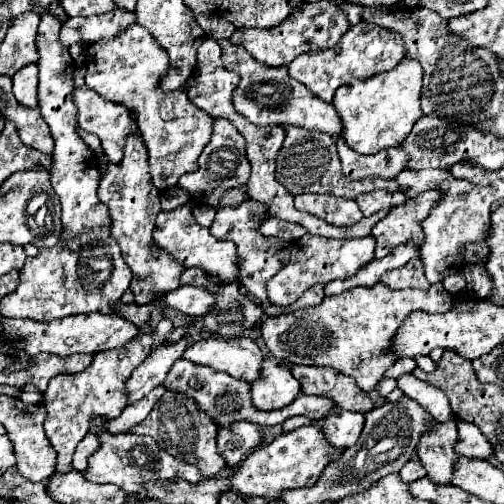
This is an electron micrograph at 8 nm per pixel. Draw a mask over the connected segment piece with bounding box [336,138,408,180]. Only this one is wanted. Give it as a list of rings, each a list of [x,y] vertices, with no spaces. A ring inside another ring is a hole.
[[[338,138],[336,146],[342,160],[342,174],[350,180],[366,178],[366,176],[396,178],[406,168],[408,162],[408,154],[400,146],[396,146],[394,150],[382,150],[382,154],[374,154],[374,156],[362,156],[350,150],[344,138]]]

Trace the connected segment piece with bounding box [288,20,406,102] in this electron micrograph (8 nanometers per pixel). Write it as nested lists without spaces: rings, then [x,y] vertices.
[[[362,20],[360,24],[350,26],[350,30],[342,36],[342,40],[334,48],[302,54],[288,64],[288,70],[290,76],[302,82],[308,90],[312,90],[316,98],[324,102],[332,102],[338,86],[348,84],[348,80],[352,78],[370,78],[376,72],[388,72],[394,66],[398,66],[402,58],[406,58],[406,48],[402,46],[402,36],[398,32]]]

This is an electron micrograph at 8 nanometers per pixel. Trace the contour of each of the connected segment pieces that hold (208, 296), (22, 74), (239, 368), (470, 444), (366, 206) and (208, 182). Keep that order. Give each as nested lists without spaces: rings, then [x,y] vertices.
[[[188,284],[180,286],[176,292],[164,294],[160,300],[162,300],[162,304],[170,306],[172,310],[184,312],[192,318],[202,318],[216,304],[216,298],[212,292],[202,290],[202,286],[188,286]]]
[[[28,64],[24,68],[20,68],[14,78],[14,96],[22,106],[28,108],[36,108],[38,106],[38,98],[36,98],[36,86],[38,86],[38,68],[36,64]]]
[[[204,338],[188,346],[184,358],[194,364],[226,372],[244,382],[254,382],[260,378],[260,366],[264,362],[262,350],[250,338]]]
[[[458,420],[458,442],[454,448],[458,450],[458,454],[468,458],[480,458],[480,460],[492,458],[492,446],[486,442],[478,426],[470,422]]]
[[[374,190],[370,194],[362,194],[356,198],[360,210],[364,216],[370,216],[386,206],[392,206],[392,192],[386,192],[386,190]]]
[[[216,118],[212,140],[200,154],[198,170],[184,174],[178,180],[178,186],[184,192],[188,192],[194,202],[216,208],[220,204],[222,194],[226,194],[226,190],[244,186],[248,182],[248,176],[250,176],[250,162],[246,158],[246,142],[244,142],[242,134],[238,134],[238,130],[234,130],[234,126],[230,122],[226,122],[224,118]]]

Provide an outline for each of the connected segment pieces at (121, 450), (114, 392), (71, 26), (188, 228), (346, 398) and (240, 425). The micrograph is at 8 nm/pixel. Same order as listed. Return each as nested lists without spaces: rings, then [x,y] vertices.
[[[104,432],[100,436],[100,442],[102,442],[102,446],[96,450],[96,454],[90,456],[88,468],[84,472],[84,478],[94,484],[116,484],[124,492],[132,494],[132,492],[138,492],[146,482],[154,482],[154,480],[184,478],[192,484],[202,480],[202,474],[196,466],[170,456],[150,436],[138,436],[138,434],[128,434],[128,432],[112,436],[112,434]]]
[[[118,302],[118,306],[114,306],[114,312],[120,314],[122,318],[126,318],[128,322],[132,322],[134,326],[138,326],[140,328],[138,336],[122,348],[98,352],[94,356],[94,362],[88,366],[88,370],[78,372],[78,374],[58,374],[50,380],[48,390],[44,392],[44,406],[48,410],[44,430],[46,430],[50,444],[58,452],[56,472],[70,472],[74,448],[90,432],[90,422],[94,418],[106,418],[106,420],[118,418],[122,414],[122,410],[128,406],[124,384],[130,378],[130,374],[134,372],[134,368],[140,366],[152,352],[152,344],[154,344],[154,330],[150,326],[152,310],[156,310],[154,304],[138,306],[138,304]]]
[[[114,8],[112,12],[100,14],[94,18],[68,18],[68,22],[64,22],[60,38],[64,46],[72,46],[78,40],[86,44],[106,42],[134,22],[136,22],[134,12]]]
[[[182,204],[170,212],[160,212],[158,214],[158,226],[154,230],[154,240],[158,246],[168,250],[178,262],[182,262],[186,268],[200,268],[208,274],[216,274],[222,280],[232,280],[238,282],[238,256],[236,256],[236,246],[234,242],[228,240],[218,240],[210,234],[208,228],[200,226],[194,216],[190,204]]]
[[[292,366],[294,376],[302,384],[302,392],[326,396],[334,400],[344,410],[352,412],[368,412],[375,407],[375,402],[362,390],[358,390],[356,382],[336,370],[320,368],[320,366]]]
[[[234,422],[230,426],[218,428],[218,450],[228,462],[228,466],[236,466],[242,458],[254,452],[264,440],[264,430],[258,424],[250,422]]]

